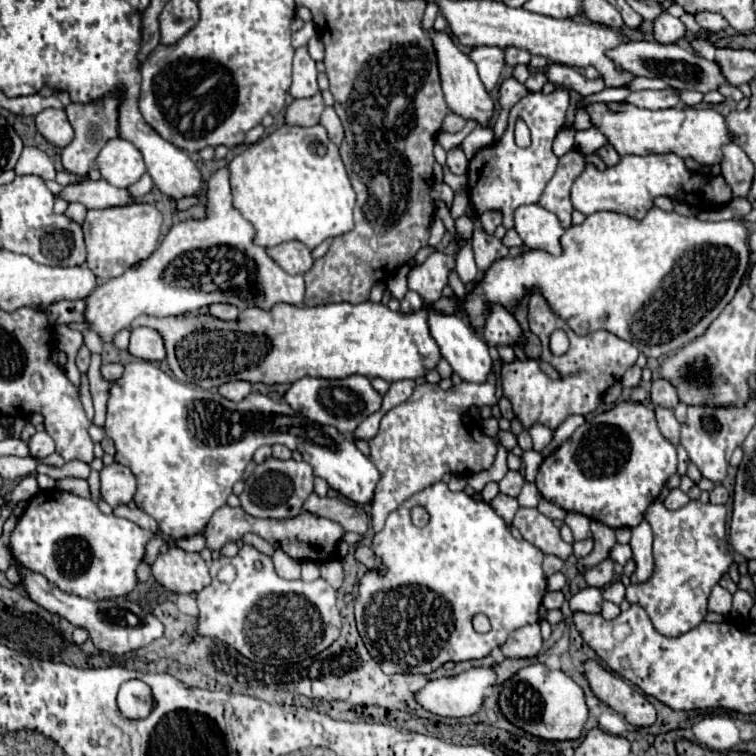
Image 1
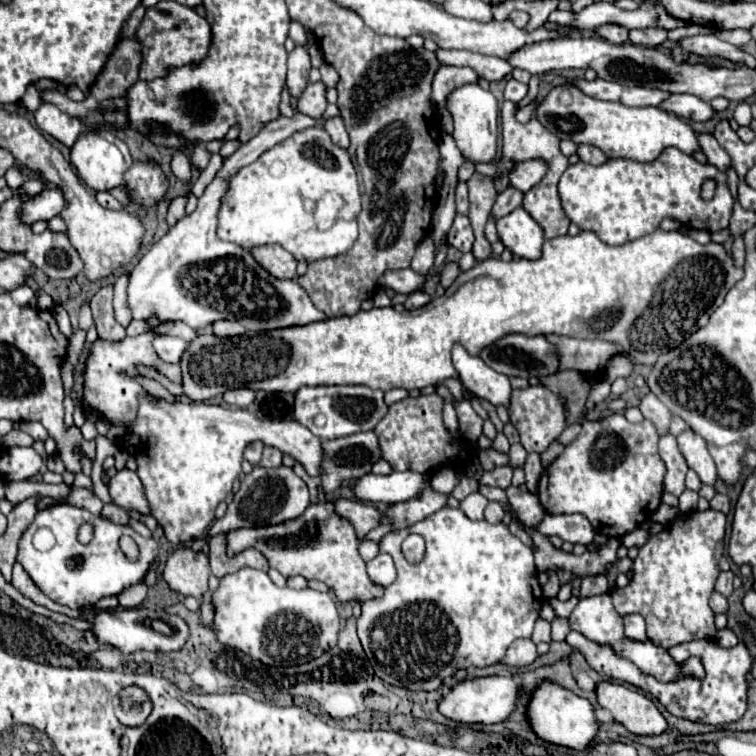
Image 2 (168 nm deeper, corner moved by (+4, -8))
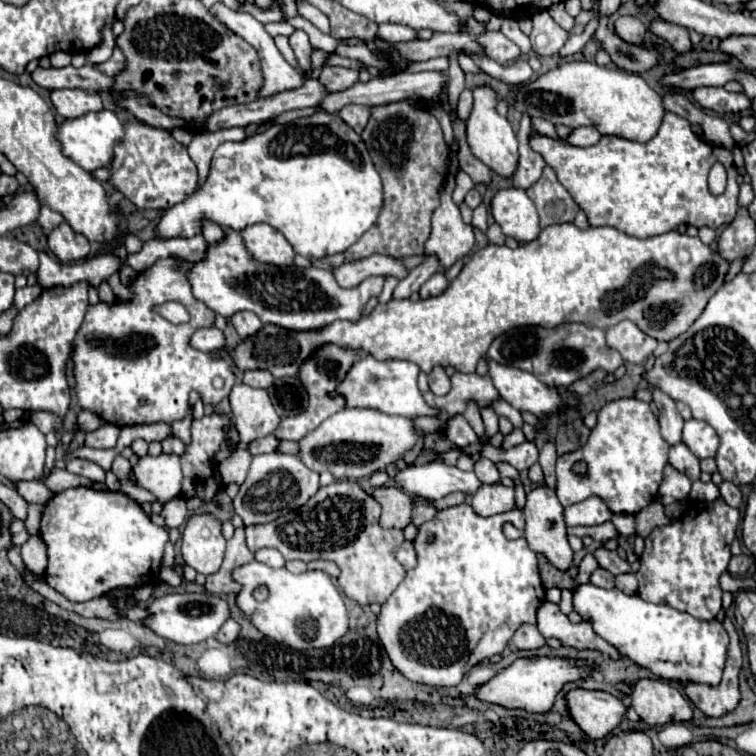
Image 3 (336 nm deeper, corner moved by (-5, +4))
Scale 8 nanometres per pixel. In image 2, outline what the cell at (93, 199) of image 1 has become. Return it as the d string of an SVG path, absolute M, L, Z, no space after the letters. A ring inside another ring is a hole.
M45 186L45 190L25 202L21 202L19 218L25 224L33 224L37 220L49 220L63 210L63 194L57 188Z

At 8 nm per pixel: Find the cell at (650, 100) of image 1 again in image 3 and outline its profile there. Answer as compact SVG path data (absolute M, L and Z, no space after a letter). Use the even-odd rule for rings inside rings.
M720 86L696 88L696 90L692 90L692 96L702 108L714 110L716 114L740 112L740 110L746 110L750 106L750 98L744 92L742 94L732 94L732 92L726 92Z

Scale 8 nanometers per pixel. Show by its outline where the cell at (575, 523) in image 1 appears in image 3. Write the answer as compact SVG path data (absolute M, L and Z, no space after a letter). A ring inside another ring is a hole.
M590 496L582 502L582 526L596 526L610 518L612 518L612 512L600 498Z

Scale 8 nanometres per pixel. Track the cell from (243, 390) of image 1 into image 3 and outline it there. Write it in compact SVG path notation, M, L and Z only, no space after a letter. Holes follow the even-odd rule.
M250 370L250 372L244 372L242 382L252 388L270 388L274 382L274 376L266 370Z

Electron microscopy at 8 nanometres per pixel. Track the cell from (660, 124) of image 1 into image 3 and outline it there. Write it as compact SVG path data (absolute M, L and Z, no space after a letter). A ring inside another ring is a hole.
M562 62L544 76L526 84L516 96L516 110L570 128L594 126L604 136L624 136L624 140L652 140L664 118L664 102L638 74L620 68L600 68L594 62Z

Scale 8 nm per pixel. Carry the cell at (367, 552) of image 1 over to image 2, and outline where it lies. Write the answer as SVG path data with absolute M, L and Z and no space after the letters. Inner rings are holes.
M381 552L371 562L367 562L367 572L369 572L371 580L375 584L381 584L381 586L389 586L397 578L397 570L395 570L395 564L393 564L393 558L389 554L385 554L385 552Z

